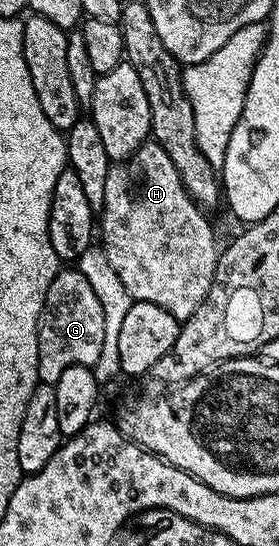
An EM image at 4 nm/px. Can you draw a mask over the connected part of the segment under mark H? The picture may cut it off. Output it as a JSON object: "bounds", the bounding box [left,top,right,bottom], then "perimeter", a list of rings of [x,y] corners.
{"bounds":[97,141,220,320],"perimeter":[[[154,141],[142,143],[125,160],[112,162],[109,177],[105,177],[105,201],[97,219],[98,234],[103,234],[101,246],[109,265],[125,285],[132,300],[152,303],[168,311],[177,320],[185,320],[205,301],[215,279],[220,248],[215,248],[215,231],[194,203],[177,173],[177,165],[169,161],[169,153]]]}

